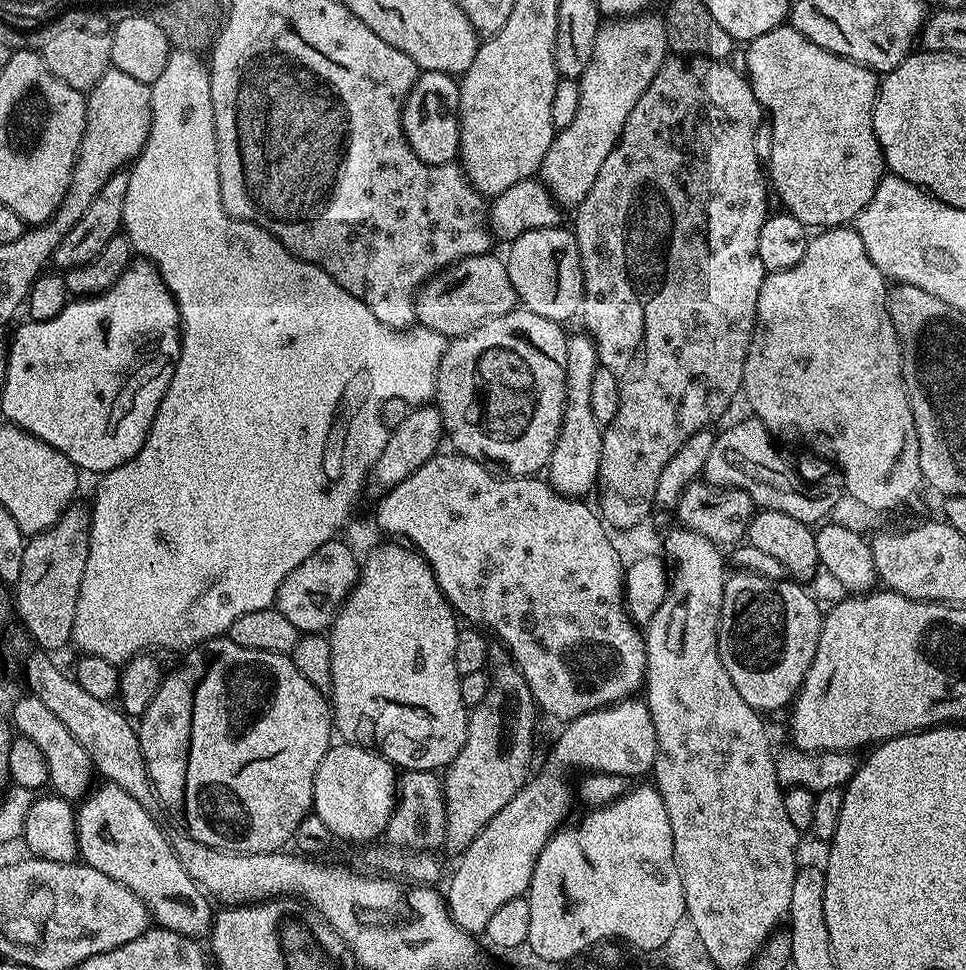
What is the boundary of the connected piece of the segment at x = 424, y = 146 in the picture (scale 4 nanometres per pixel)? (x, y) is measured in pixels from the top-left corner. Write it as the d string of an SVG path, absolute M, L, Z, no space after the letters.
M421 71L404 103L402 130L418 158L427 164L450 164L460 154L460 86L455 75Z

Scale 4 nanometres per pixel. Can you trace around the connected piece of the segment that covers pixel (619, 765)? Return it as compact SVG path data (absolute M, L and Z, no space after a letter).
M629 698L617 704L608 704L605 708L567 721L561 728L564 729L554 748L554 756L564 768L580 766L587 773L622 774L629 778L644 778L652 771L656 757L656 735L650 710L643 699Z

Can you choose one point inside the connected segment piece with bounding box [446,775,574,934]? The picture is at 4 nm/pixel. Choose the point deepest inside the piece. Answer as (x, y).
(498, 865)

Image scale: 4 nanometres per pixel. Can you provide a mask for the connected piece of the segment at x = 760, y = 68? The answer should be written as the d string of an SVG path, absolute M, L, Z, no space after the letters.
M781 26L747 41L746 75L761 109L772 119L772 149L766 156L766 176L771 191L789 212L809 230L848 226L874 198L878 182L885 176L884 155L874 134L872 115L876 105L878 76L845 56L822 50L797 28Z

